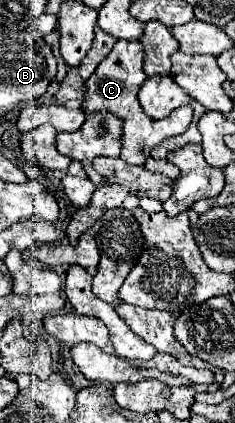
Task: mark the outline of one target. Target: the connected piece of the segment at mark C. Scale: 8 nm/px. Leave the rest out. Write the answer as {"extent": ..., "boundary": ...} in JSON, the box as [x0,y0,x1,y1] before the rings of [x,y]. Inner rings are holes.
{"extent":[83,39,193,165],"boundary":[[[119,39],[115,43],[115,47],[111,49],[111,53],[99,63],[95,73],[85,83],[87,95],[83,101],[83,111],[87,111],[87,113],[111,111],[125,121],[123,123],[123,151],[119,157],[131,165],[143,165],[153,147],[157,147],[163,139],[173,137],[173,135],[181,135],[189,127],[191,117],[193,117],[191,107],[179,107],[161,120],[151,119],[149,115],[145,115],[139,101],[137,101],[137,91],[145,79],[147,79],[147,75],[143,71],[141,41]]]}

